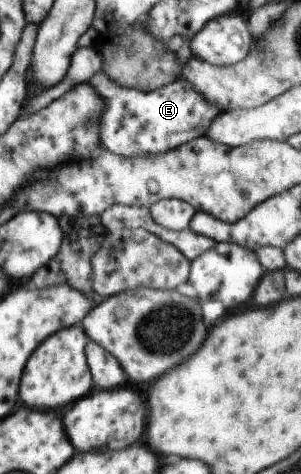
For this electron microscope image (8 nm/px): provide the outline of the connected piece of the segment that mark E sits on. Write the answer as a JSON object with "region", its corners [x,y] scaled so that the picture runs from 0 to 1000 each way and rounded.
{"region":[[[339,150],[319,152],[279,177],[299,177],[346,211],[346,236],[329,241],[332,278],[346,291],[339,308],[412,333],[538,329],[645,291],[684,289],[698,262],[734,238],[731,228],[704,224],[601,162],[508,192],[399,181]]]}

